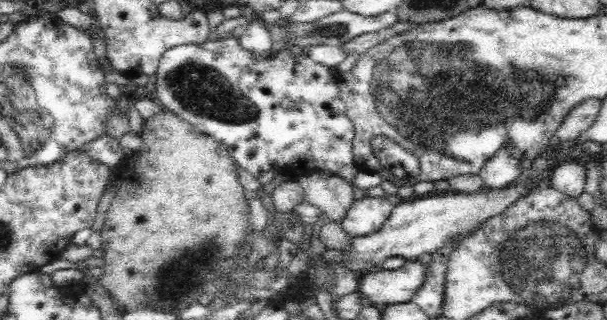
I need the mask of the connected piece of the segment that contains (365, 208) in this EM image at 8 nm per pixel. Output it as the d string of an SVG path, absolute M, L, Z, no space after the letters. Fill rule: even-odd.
M385 196L354 199L339 225L351 238L371 235L389 218L393 207Z

